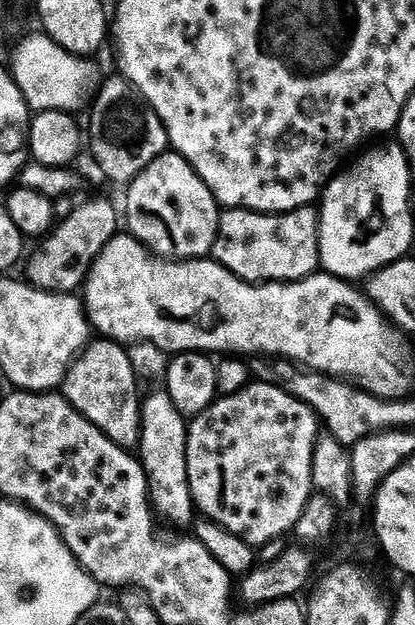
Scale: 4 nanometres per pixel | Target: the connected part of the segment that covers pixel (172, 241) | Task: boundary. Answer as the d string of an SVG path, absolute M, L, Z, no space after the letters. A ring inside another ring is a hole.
M168 150L130 181L126 192L124 224L155 256L172 260L201 260L214 251L218 237L220 205L212 190L177 152Z

